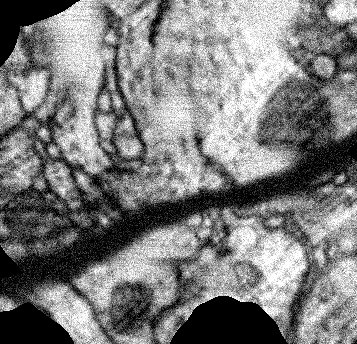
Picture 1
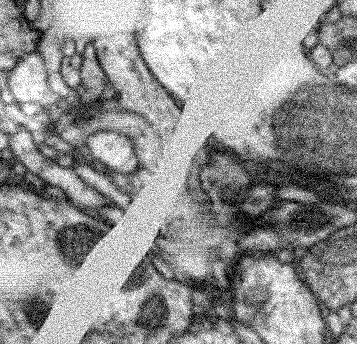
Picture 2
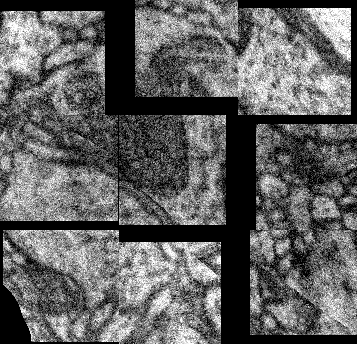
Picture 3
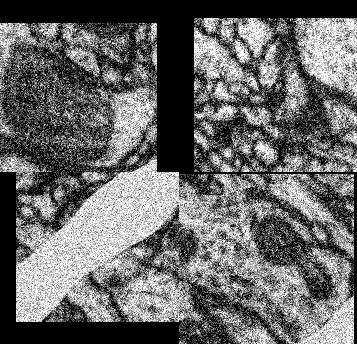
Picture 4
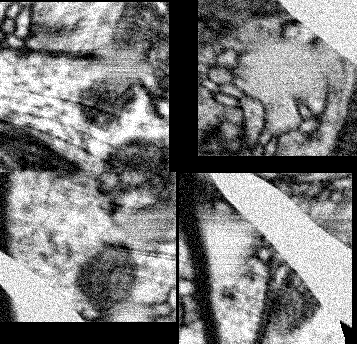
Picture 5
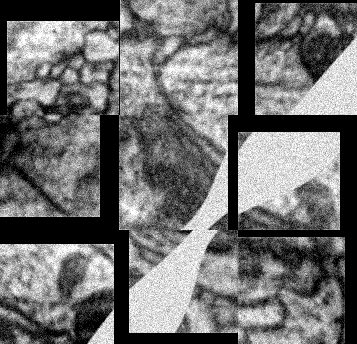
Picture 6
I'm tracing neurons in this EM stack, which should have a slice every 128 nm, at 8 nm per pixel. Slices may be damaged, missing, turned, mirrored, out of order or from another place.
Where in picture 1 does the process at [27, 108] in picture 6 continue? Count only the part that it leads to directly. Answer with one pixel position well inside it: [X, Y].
[57, 171]

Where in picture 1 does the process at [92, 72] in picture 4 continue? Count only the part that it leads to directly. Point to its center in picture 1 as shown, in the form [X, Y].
[325, 66]

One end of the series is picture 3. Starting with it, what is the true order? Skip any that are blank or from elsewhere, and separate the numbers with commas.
3, 6, 5, 1, 2, 4

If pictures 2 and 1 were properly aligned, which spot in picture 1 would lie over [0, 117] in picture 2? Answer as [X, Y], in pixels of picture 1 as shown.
[44, 165]

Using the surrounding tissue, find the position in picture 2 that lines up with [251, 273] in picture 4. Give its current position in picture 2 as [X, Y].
[56, 280]

